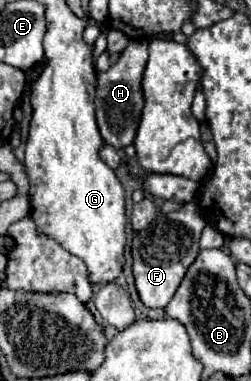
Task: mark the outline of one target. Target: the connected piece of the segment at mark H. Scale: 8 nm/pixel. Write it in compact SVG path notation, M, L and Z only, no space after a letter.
M132 40L120 58L106 70L98 72L98 86L96 86L96 122L100 136L106 144L114 148L126 148L134 142L142 108L144 108L144 94L142 94L142 74L148 62L148 42Z

